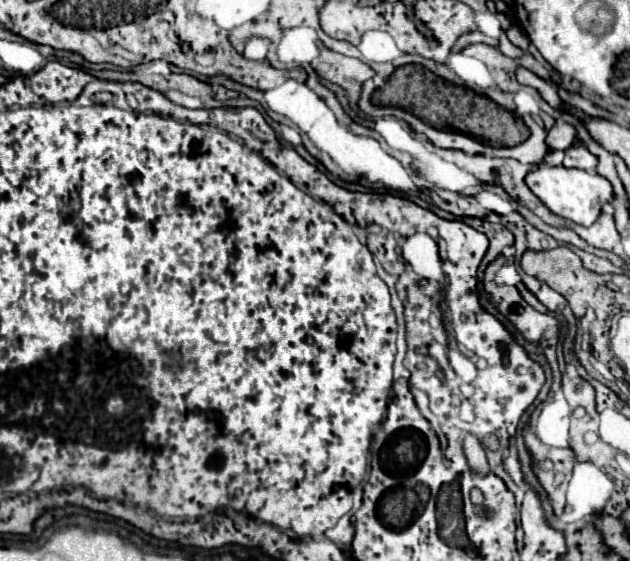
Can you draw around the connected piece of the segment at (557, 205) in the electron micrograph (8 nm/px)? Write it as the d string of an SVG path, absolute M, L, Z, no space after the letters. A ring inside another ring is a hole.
M547 166L547 168L533 168L525 176L525 184L529 190L555 214L565 220L571 220L581 226L591 226L605 202L613 198L613 190L609 180L595 172L579 170L579 168L565 168L565 166Z

